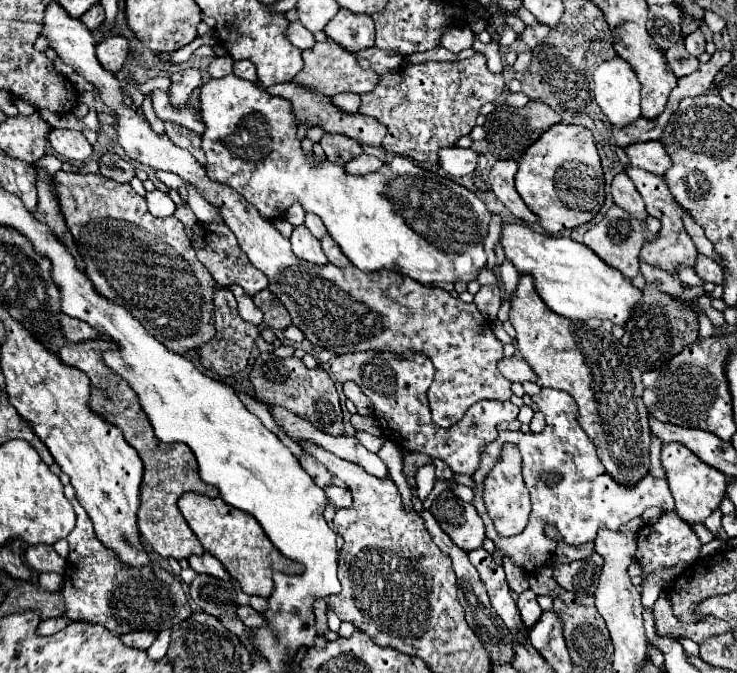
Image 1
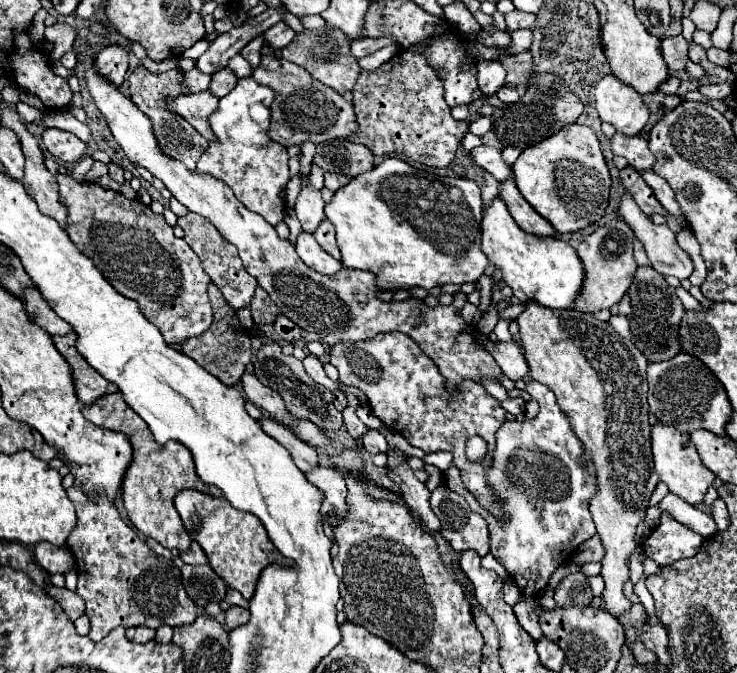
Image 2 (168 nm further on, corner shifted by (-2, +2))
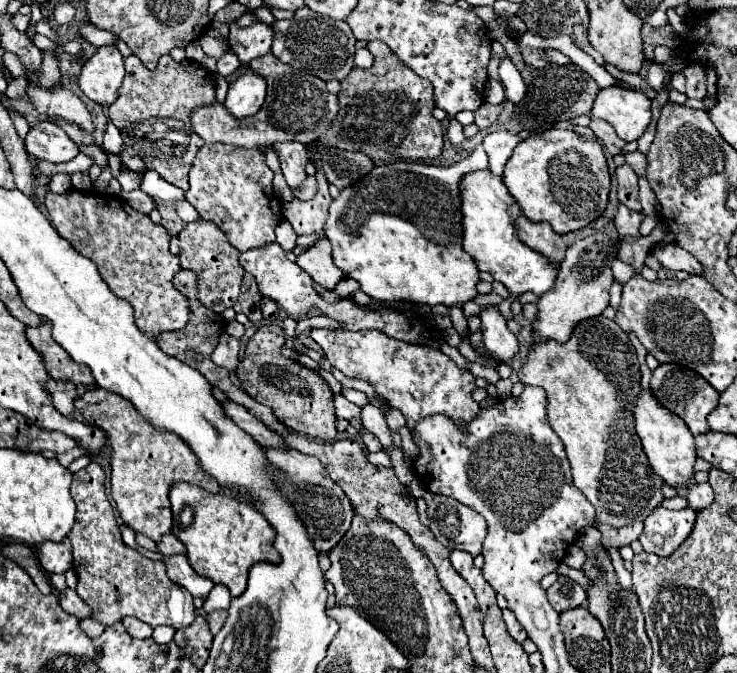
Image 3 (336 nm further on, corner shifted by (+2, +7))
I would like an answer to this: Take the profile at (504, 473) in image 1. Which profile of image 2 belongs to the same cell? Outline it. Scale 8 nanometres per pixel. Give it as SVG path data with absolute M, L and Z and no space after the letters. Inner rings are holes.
M382 333L366 341L348 341L330 347L330 363L340 373L340 383L358 387L370 403L372 413L390 429L400 433L410 445L424 453L450 451L454 465L461 471L464 485L476 501L488 509L500 523L506 523L504 501L494 497L486 473L492 465L496 431L506 421L508 411L492 395L474 381L464 381L464 401L452 401L444 391L444 379L436 363L404 333ZM480 435L488 441L488 452L480 462L470 462L464 455L464 445L470 437Z

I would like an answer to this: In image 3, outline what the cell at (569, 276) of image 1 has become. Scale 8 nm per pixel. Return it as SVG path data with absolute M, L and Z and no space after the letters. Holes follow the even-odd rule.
M474 170L462 176L460 180L460 198L462 198L462 248L468 252L480 272L490 272L494 280L502 282L512 296L524 292L534 292L542 296L552 288L558 270L538 252L528 248L516 232L516 220L520 218L520 208L514 196L508 192L502 176L492 176L488 170Z

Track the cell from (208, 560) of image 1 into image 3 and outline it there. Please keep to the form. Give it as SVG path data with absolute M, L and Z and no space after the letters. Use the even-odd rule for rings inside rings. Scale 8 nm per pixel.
M164 534L162 540L158 542L158 552L164 554L164 556L170 556L170 554L184 554L186 548L184 548L184 544L182 544L174 534Z

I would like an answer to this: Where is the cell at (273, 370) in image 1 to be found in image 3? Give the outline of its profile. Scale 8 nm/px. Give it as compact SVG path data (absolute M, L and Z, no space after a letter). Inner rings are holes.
M276 324L262 326L250 338L240 368L236 368L240 388L252 396L256 402L266 404L274 410L282 424L310 438L334 440L336 438L336 414L334 414L334 394L324 378L298 364L296 360L282 356L284 346L284 330Z

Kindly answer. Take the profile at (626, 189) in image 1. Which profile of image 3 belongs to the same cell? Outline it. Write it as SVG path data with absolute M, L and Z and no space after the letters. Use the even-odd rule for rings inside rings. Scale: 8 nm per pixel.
M668 244L666 248L656 248L652 254L662 262L662 266L666 270L672 270L672 272L686 270L688 274L698 274L698 276L702 276L702 272L704 272L702 264L690 252L680 248L678 244Z

